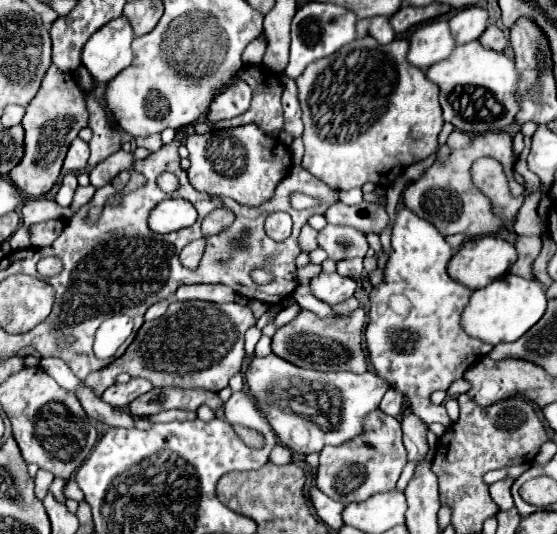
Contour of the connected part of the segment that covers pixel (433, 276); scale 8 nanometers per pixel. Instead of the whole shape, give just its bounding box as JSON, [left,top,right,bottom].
[364,208,492,426]

